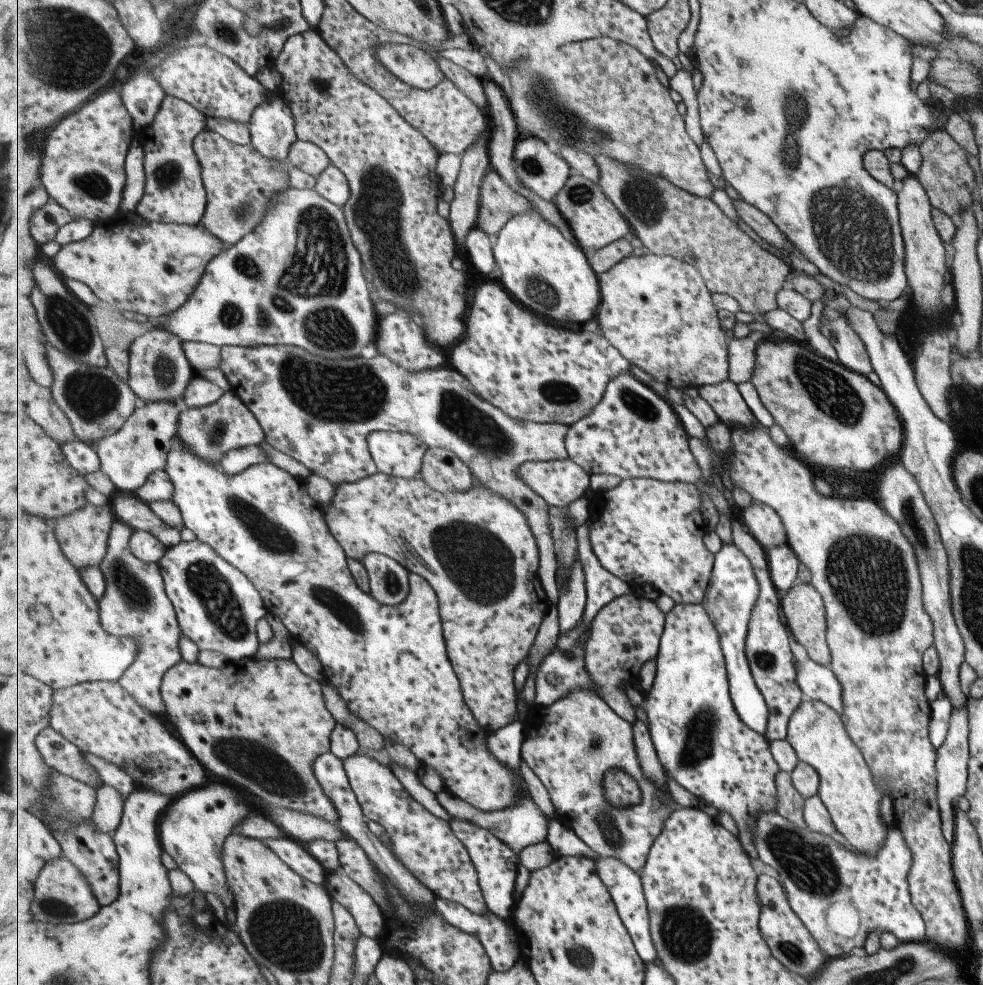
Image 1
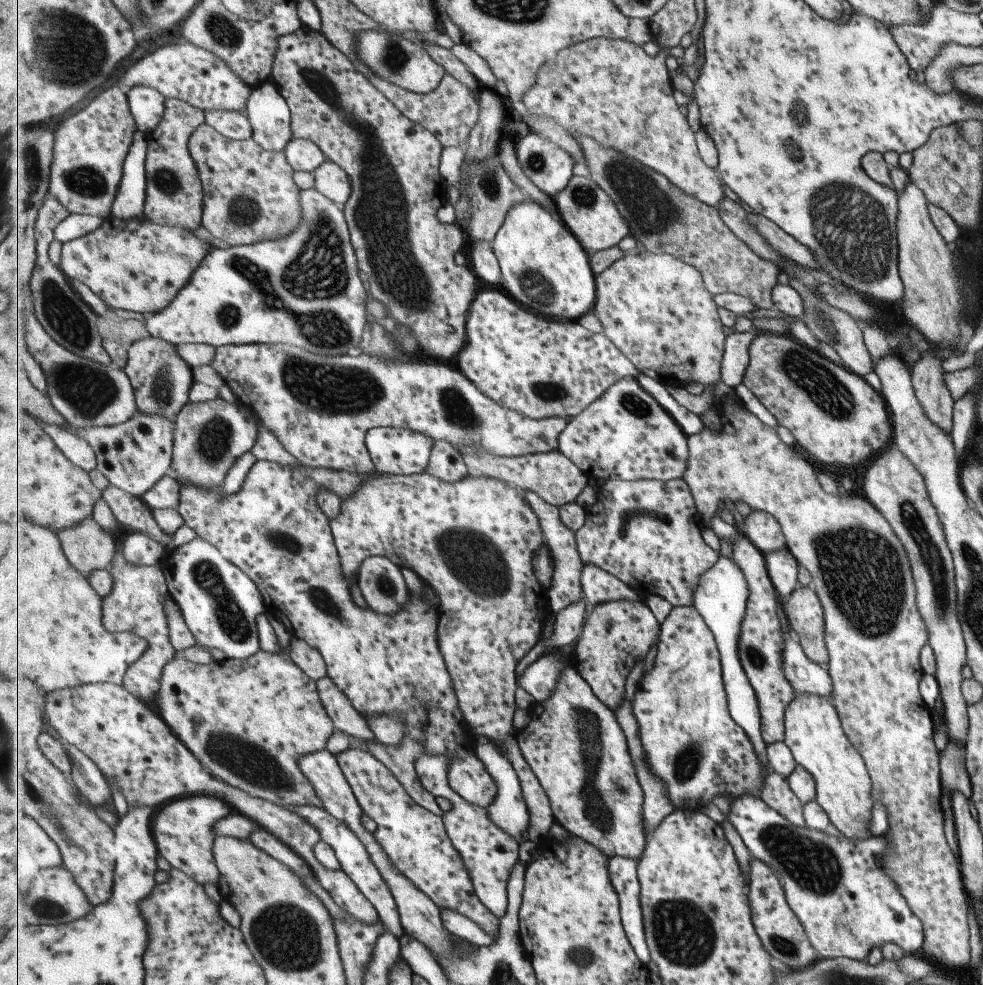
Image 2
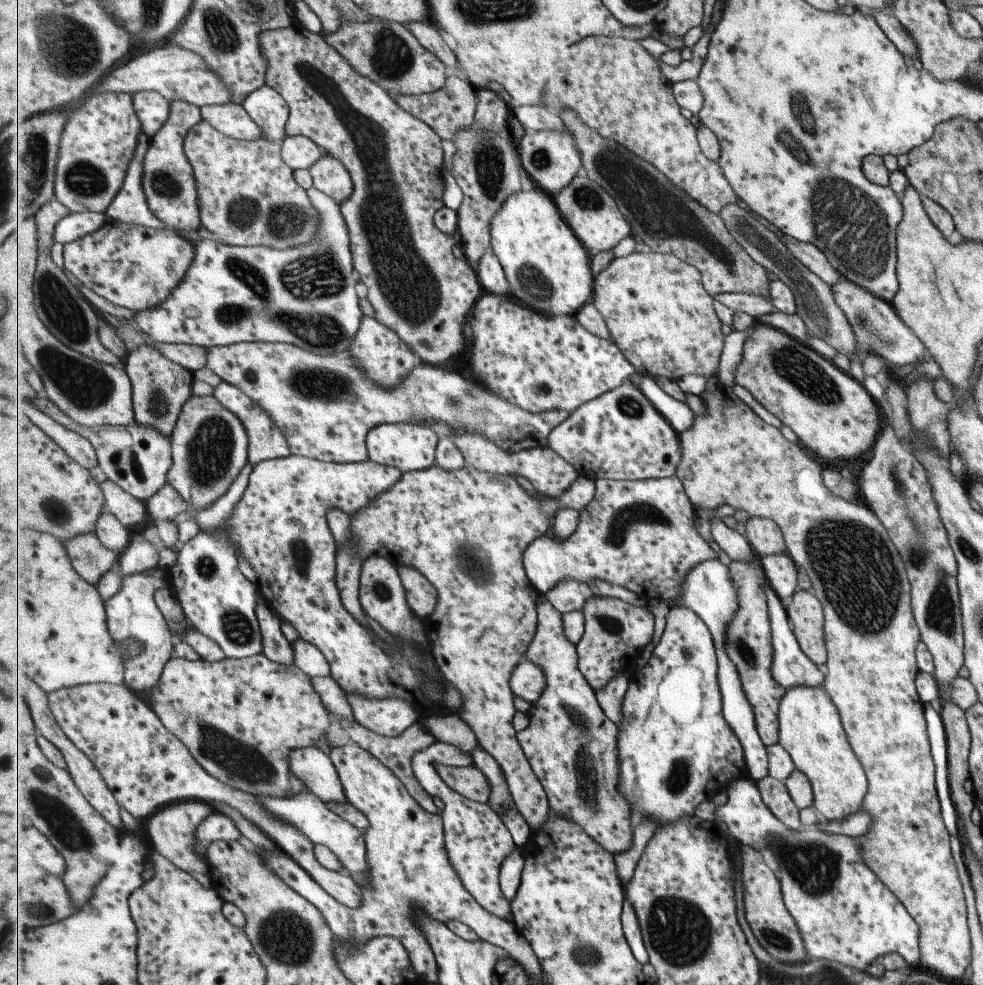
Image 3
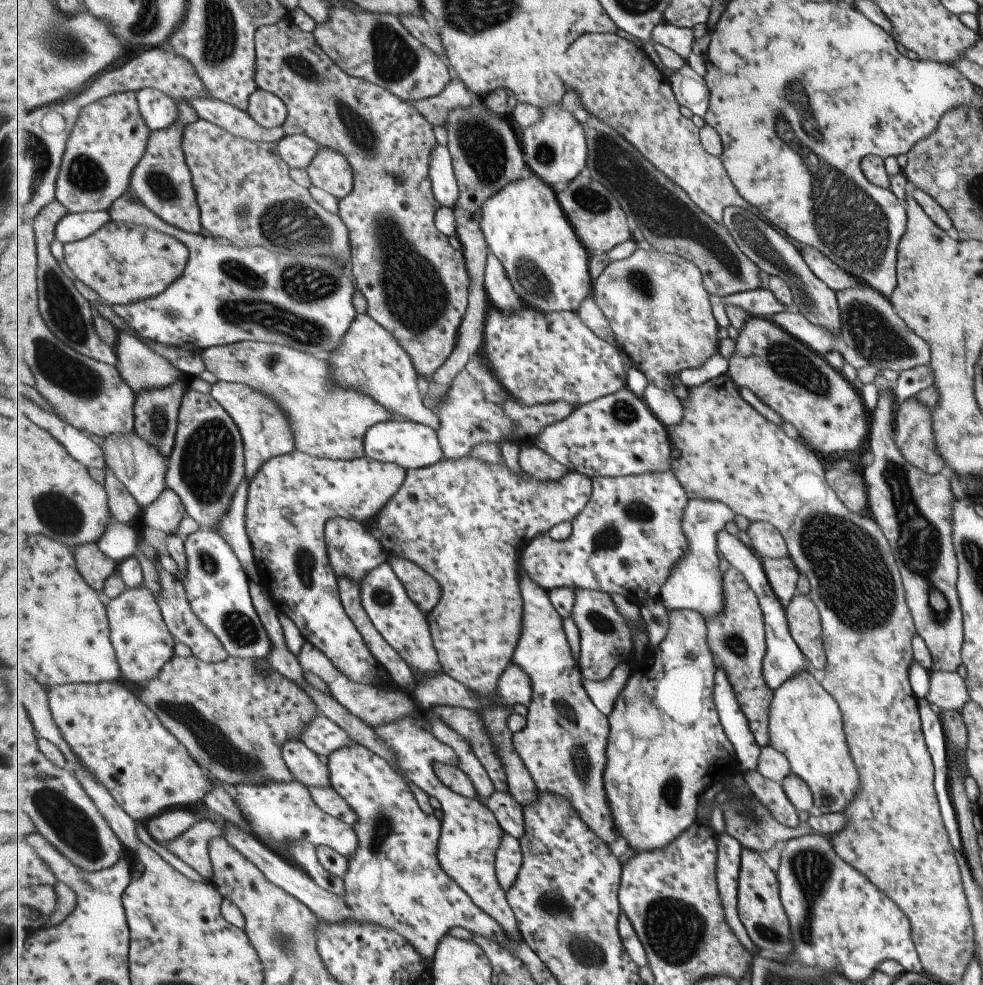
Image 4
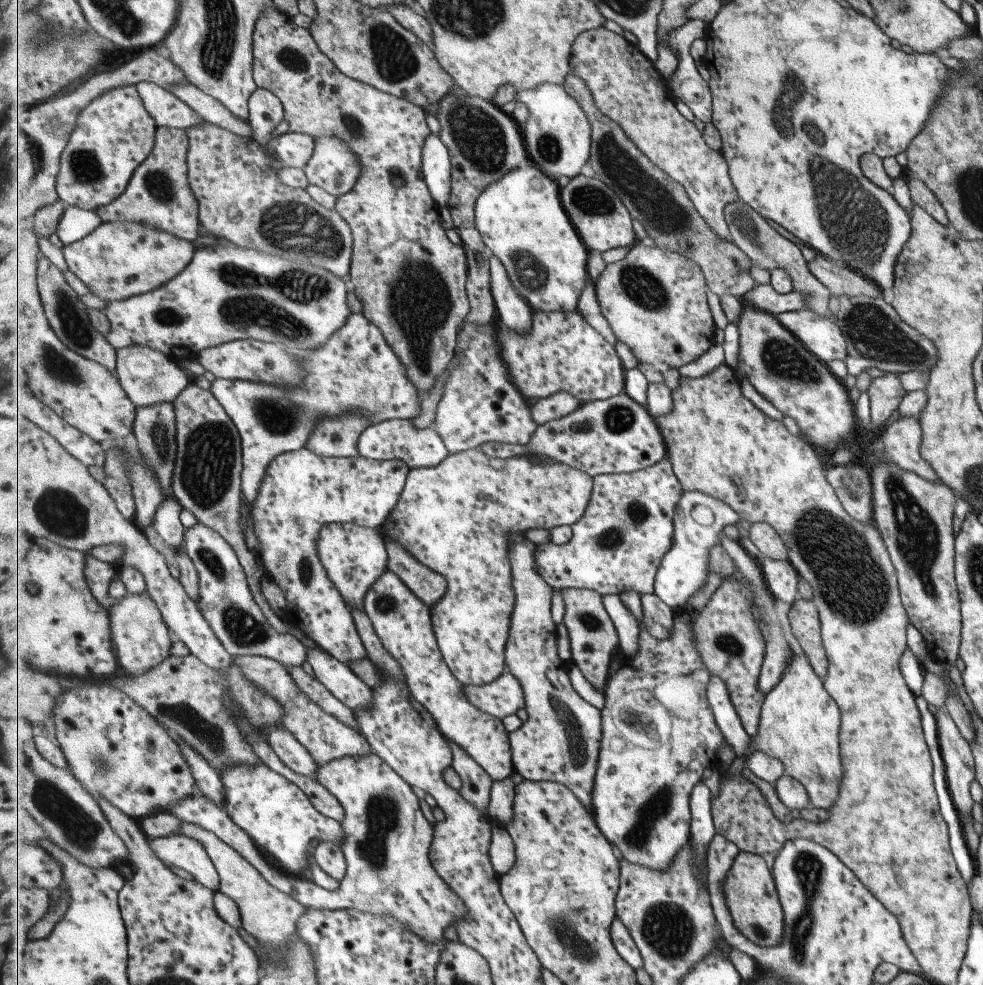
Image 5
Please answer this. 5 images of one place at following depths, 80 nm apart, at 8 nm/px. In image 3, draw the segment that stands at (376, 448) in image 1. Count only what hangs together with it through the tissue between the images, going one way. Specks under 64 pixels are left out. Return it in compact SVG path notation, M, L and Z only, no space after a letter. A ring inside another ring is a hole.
M392 423L383 424L370 432L366 439L370 460L399 468L401 472L419 471L432 468L438 459L440 437L433 428L424 424Z

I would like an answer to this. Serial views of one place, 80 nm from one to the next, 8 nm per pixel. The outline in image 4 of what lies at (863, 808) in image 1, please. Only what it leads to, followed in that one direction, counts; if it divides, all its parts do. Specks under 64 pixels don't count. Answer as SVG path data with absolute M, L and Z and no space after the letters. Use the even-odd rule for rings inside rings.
M797 672L775 688L769 712L771 745L781 752L791 774L801 778L822 814L841 813L859 790L859 776L844 738L839 708L809 672Z

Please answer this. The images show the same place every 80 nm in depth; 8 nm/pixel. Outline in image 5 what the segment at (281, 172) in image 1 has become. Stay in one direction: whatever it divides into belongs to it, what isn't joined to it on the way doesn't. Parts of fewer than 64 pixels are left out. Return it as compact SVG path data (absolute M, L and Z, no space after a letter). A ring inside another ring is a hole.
M201 124L186 130L191 140L190 186L200 204L200 222L207 231L240 248L259 250L293 262L309 262L333 272L341 280L350 275L354 256L354 233L351 226L339 215L311 198L307 190L292 188L281 183L279 170L284 168L257 140L238 136L215 124Z

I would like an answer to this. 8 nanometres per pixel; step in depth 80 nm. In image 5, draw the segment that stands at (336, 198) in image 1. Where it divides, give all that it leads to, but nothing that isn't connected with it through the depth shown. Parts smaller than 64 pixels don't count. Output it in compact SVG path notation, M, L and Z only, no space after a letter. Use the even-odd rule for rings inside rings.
M323 136L323 138L315 139L315 142L314 156L304 169L310 184L323 188L337 199L352 192L362 178L363 166L359 156L351 150L351 144L347 144L345 140L340 140L337 136Z

